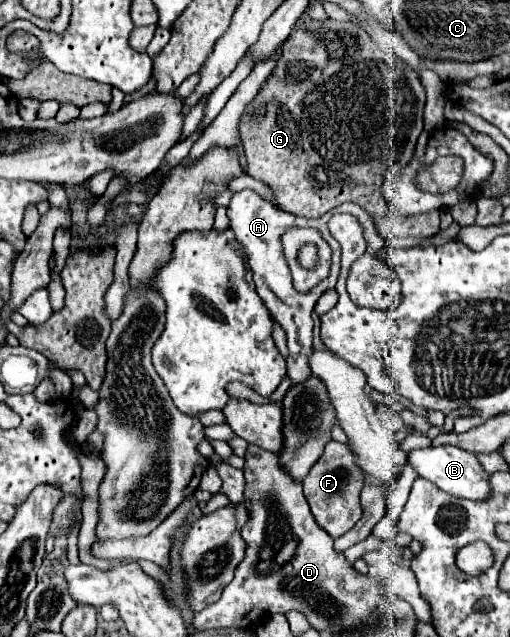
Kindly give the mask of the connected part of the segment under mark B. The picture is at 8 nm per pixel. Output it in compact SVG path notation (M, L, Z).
M430 446L424 450L414 450L408 456L408 460L422 478L434 482L438 488L442 488L448 494L454 494L466 500L488 500L490 498L490 474L482 468L476 454L470 454L454 446L440 446L440 448Z

